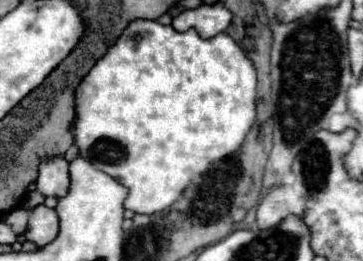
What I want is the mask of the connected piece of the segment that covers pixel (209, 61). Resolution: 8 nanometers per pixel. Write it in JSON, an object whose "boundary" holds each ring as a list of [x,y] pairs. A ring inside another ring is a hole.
{"boundary":[[[133,20],[127,24],[123,34],[107,48],[107,52],[101,56],[101,60],[95,62],[95,66],[81,78],[81,82],[75,88],[75,118],[71,124],[75,144],[79,148],[81,158],[89,160],[97,170],[109,174],[117,182],[129,188],[129,196],[125,200],[125,208],[135,214],[155,214],[161,210],[167,210],[181,192],[201,180],[201,172],[209,168],[209,164],[217,164],[217,160],[223,160],[229,156],[229,152],[235,152],[241,148],[249,128],[253,126],[253,112],[255,112],[255,86],[257,78],[253,72],[253,64],[249,64],[249,58],[233,44],[233,38],[227,34],[217,34],[213,38],[201,38],[193,28],[185,32],[173,30],[173,26],[165,26],[157,20]]]}

